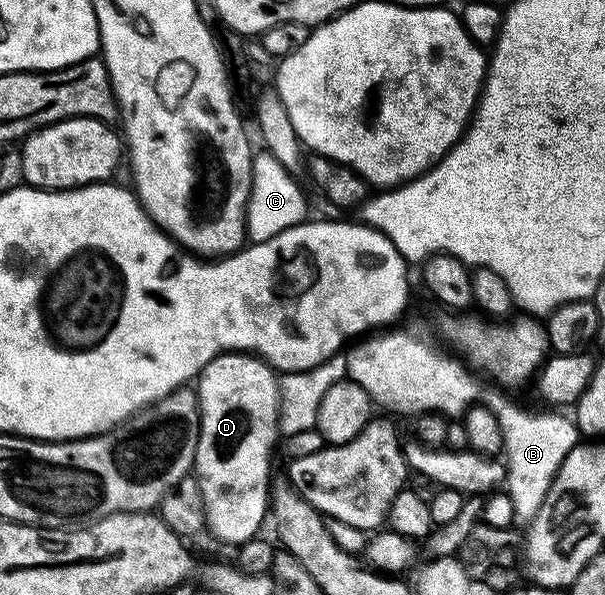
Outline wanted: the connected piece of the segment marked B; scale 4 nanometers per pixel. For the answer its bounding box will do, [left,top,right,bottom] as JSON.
[493,404,580,527]

